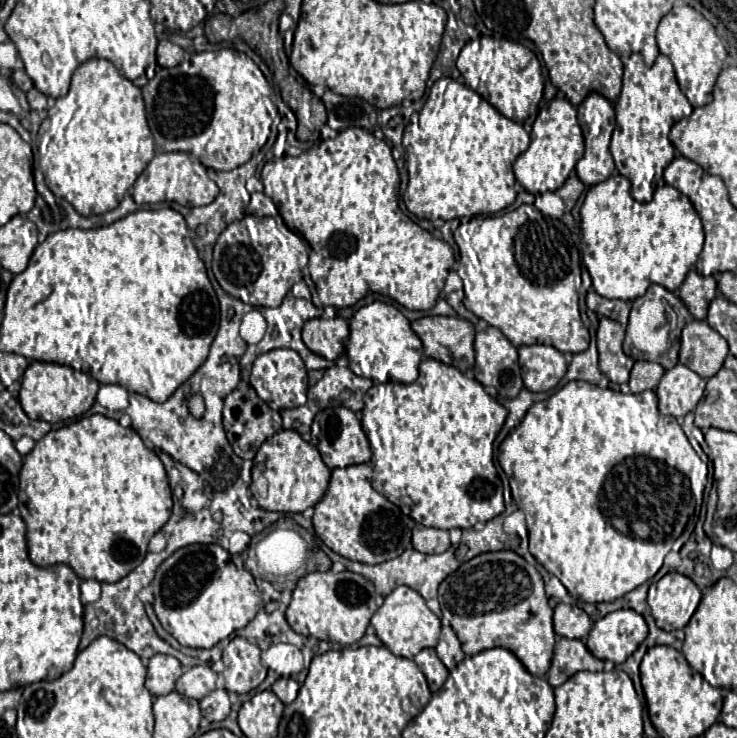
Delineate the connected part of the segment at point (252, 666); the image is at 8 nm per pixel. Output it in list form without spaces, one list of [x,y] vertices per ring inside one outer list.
[[[232,638],[222,654],[224,686],[228,692],[248,694],[266,678],[266,668],[260,662],[260,648],[246,638]]]

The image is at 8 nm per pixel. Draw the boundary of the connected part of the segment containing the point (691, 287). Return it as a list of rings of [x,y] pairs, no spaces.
[[[690,270],[684,284],[680,286],[680,300],[696,320],[706,320],[708,300],[704,292],[704,276],[700,276],[696,270]]]

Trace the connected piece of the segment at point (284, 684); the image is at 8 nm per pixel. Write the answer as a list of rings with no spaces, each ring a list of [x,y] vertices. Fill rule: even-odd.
[[[278,678],[278,680],[272,684],[272,692],[274,692],[284,704],[294,702],[299,690],[300,685],[294,678]]]

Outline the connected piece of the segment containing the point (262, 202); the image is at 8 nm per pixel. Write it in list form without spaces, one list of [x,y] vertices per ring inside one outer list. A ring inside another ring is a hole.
[[[254,192],[251,194],[247,214],[258,217],[276,217],[279,215],[279,212],[274,202],[268,196],[266,196],[263,192]]]

